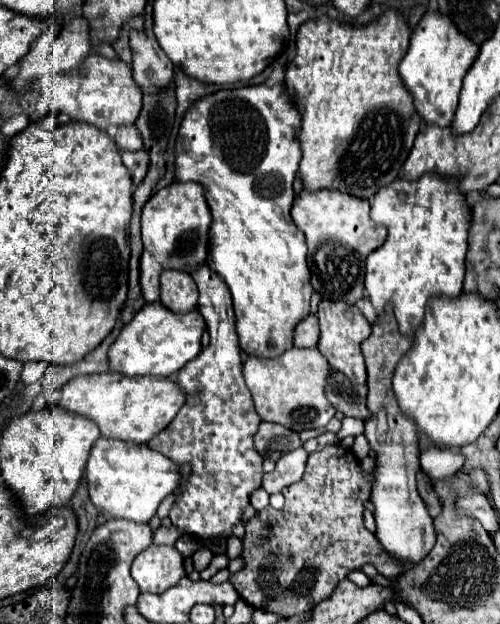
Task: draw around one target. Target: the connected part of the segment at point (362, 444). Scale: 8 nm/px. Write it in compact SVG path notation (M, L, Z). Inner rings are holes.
M363 434L355 437L354 444L352 446L352 451L357 456L359 460L365 458L370 452L369 442Z

